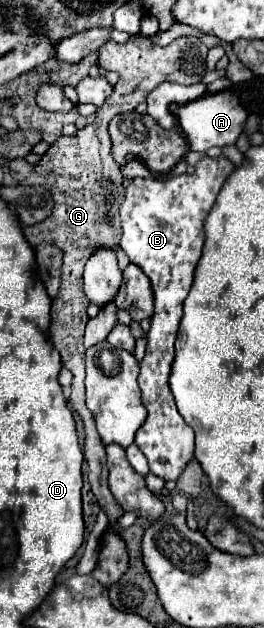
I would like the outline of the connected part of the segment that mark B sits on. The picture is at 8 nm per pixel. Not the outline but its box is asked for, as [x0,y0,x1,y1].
[120,156,234,480]

